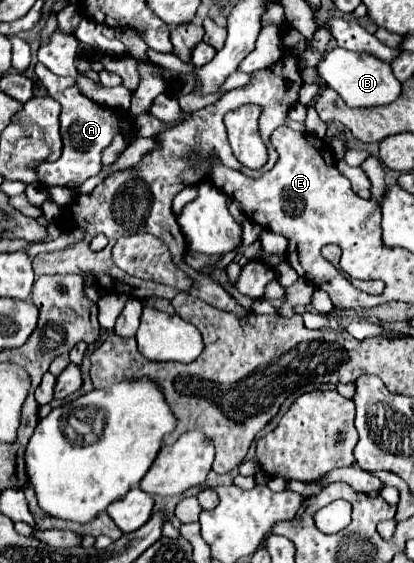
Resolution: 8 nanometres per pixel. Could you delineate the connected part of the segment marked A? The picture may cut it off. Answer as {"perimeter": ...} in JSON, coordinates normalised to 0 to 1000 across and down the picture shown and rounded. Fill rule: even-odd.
{"perimeter":[[[104,112],[85,115],[85,130],[104,147],[104,155],[118,162],[118,169],[147,183],[147,243],[152,243],[152,275],[128,290],[99,290],[89,297],[94,318],[114,329],[152,329],[152,332],[171,321],[200,325],[244,304],[249,265],[268,258],[278,236],[292,236],[302,229],[292,197],[268,197],[234,187],[191,162],[176,137],[128,133]]]}

